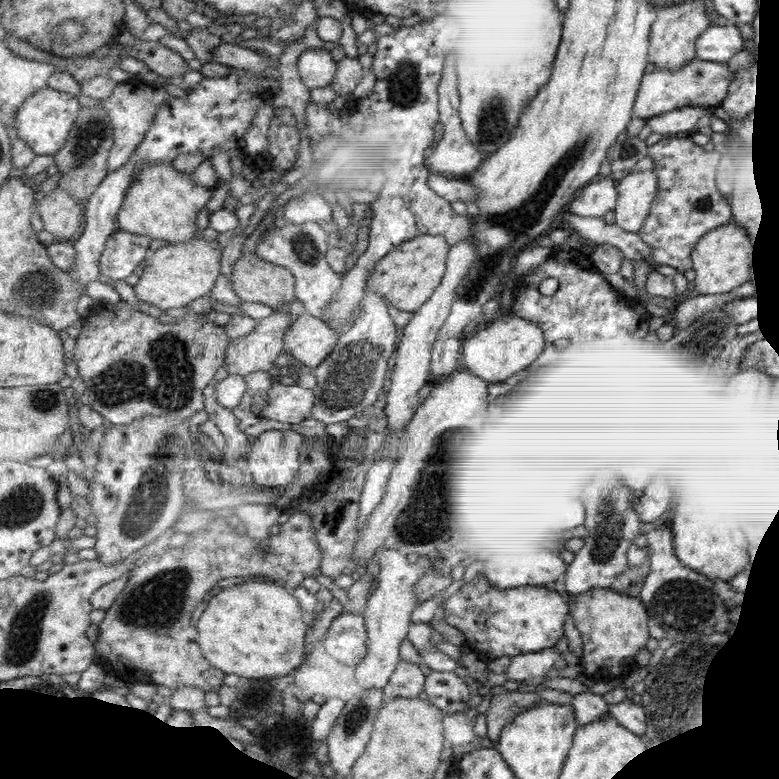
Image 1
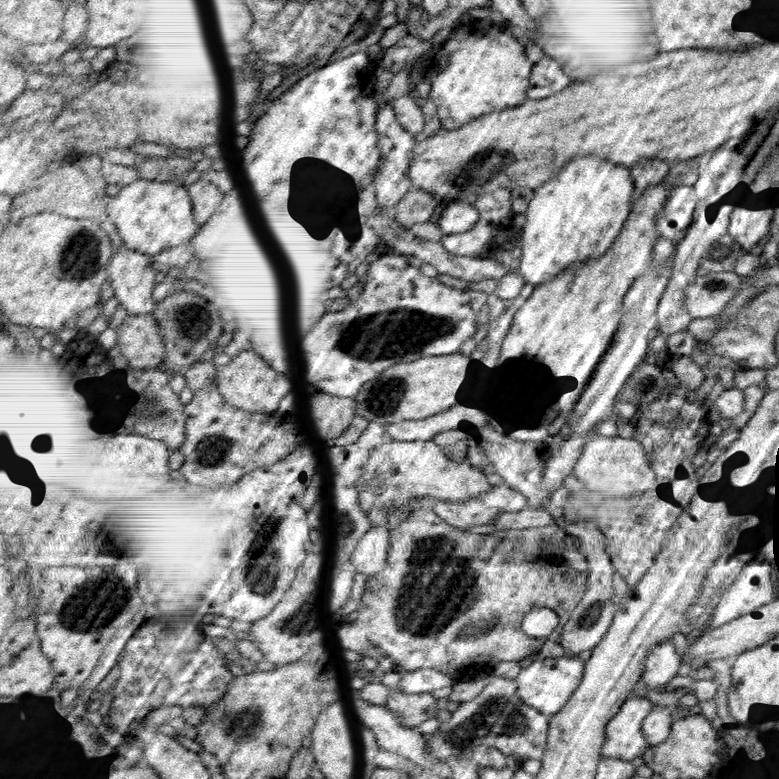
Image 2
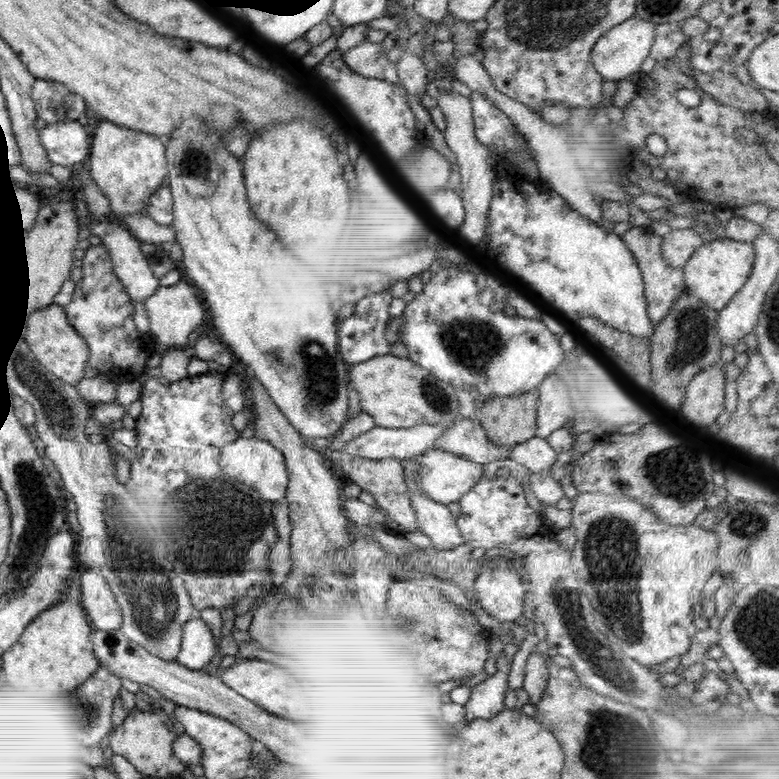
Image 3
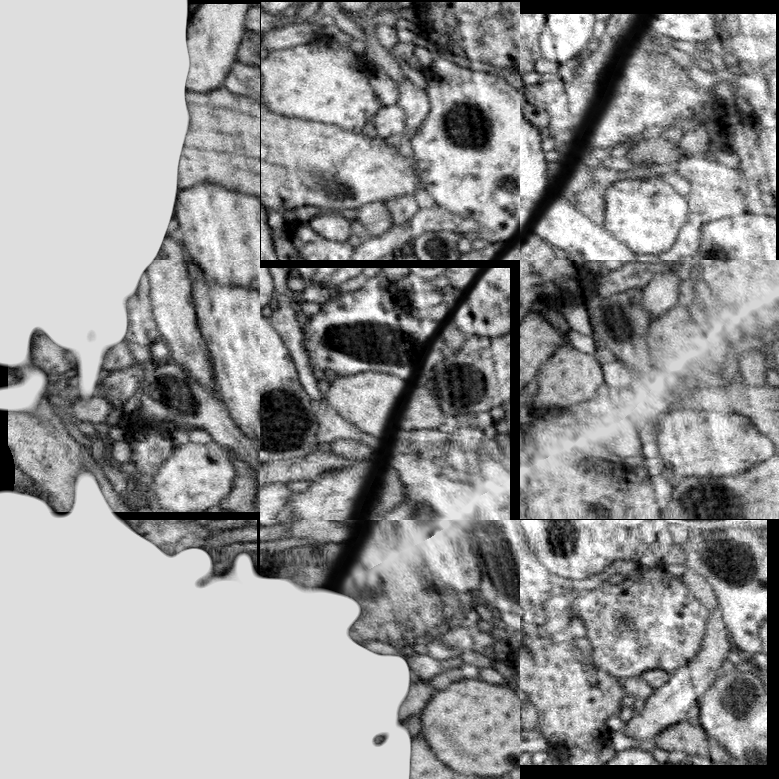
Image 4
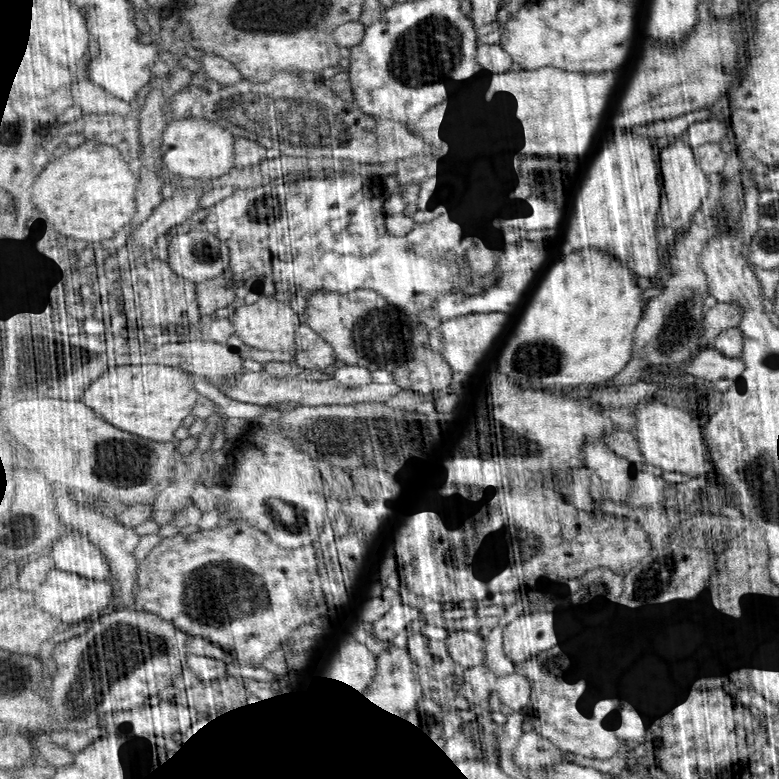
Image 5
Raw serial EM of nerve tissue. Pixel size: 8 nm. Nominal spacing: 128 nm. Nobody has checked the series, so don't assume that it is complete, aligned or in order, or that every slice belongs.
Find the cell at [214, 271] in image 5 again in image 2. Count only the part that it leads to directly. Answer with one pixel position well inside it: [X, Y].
[130, 273]

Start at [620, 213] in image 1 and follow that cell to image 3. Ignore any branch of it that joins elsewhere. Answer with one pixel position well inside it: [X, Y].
[134, 272]

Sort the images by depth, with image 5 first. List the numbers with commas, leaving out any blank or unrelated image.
5, 4, 2, 3, 1

